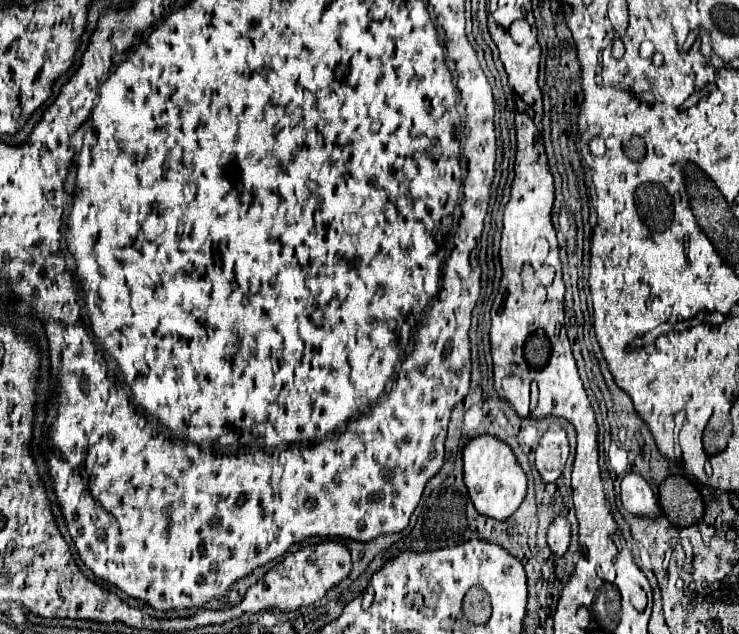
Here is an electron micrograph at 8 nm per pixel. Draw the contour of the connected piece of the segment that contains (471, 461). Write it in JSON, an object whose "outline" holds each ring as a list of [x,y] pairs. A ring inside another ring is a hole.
{"outline":[[[490,434],[476,436],[464,446],[464,482],[476,510],[496,520],[510,518],[526,498],[528,490],[528,478],[518,464],[512,448]]]}

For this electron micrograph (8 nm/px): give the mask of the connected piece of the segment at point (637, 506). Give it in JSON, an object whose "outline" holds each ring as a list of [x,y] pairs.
{"outline":[[[640,474],[624,476],[622,488],[620,488],[620,500],[622,500],[622,506],[630,514],[644,516],[644,518],[654,518],[660,514],[658,500],[656,500],[652,488],[648,486],[648,482]]]}

